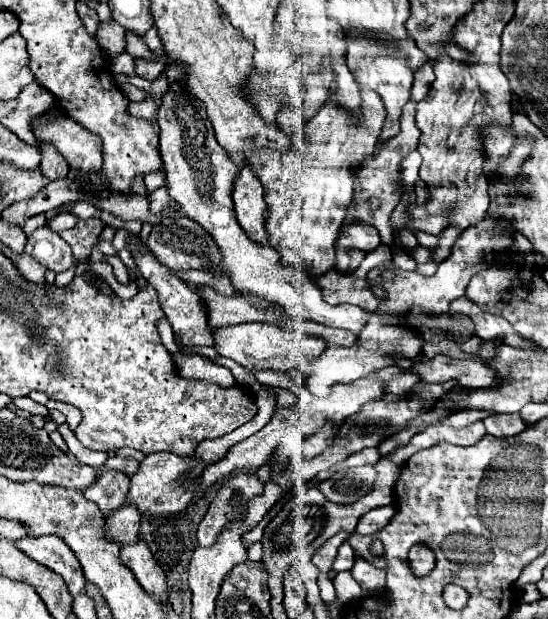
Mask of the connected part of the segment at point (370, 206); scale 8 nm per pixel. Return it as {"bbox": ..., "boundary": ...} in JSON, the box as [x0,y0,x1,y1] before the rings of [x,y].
{"bbox":[343,101,421,245],"boundary":[[[409,101],[403,107],[403,115],[401,115],[401,133],[392,139],[387,139],[379,145],[379,151],[375,155],[371,155],[369,159],[365,159],[361,163],[361,167],[357,169],[357,181],[359,181],[359,189],[355,193],[355,199],[345,215],[345,223],[343,225],[355,225],[355,223],[371,223],[373,227],[377,227],[381,239],[385,245],[393,245],[393,229],[389,223],[389,215],[395,209],[395,205],[401,199],[401,159],[403,155],[411,153],[421,137],[421,131],[415,125],[415,109],[417,105],[413,101]]]}

